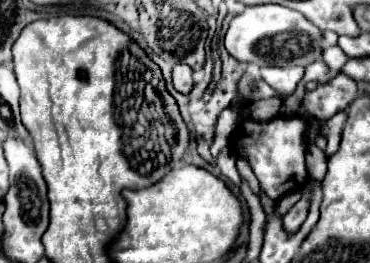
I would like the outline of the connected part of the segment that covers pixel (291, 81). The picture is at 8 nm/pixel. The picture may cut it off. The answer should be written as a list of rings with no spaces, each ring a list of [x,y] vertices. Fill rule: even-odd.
[[[262,68],[262,80],[272,86],[278,94],[292,94],[296,90],[296,84],[304,76],[304,68]]]

